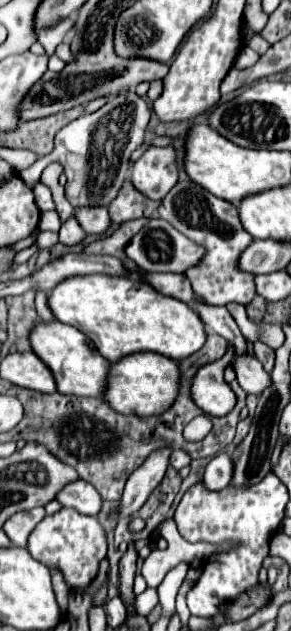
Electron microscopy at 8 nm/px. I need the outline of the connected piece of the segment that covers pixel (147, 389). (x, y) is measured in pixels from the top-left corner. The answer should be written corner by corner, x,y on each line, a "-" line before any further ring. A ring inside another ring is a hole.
137,352
121,358
113,364
109,374
109,384
103,398
121,414
137,414
137,416
153,416
163,414
173,406
173,398
177,398
177,386
181,382
181,366
179,360
165,358
157,352

